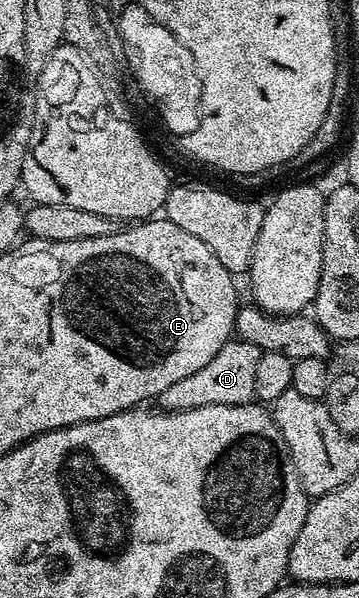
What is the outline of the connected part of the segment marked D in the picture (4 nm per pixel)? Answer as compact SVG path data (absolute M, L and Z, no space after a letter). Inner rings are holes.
M231 341L204 365L204 369L196 369L192 377L184 377L184 381L176 381L176 385L168 385L164 393L160 393L156 400L161 410L191 411L197 407L211 407L212 405L228 405L240 407L249 404L254 399L256 389L256 364L259 363L261 351L256 345L241 341Z

